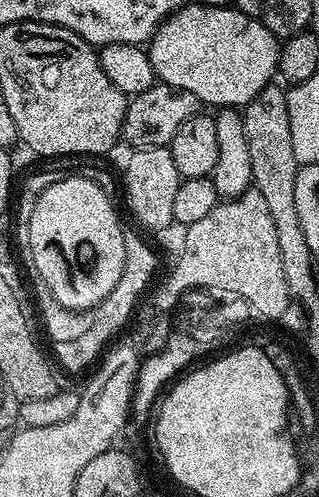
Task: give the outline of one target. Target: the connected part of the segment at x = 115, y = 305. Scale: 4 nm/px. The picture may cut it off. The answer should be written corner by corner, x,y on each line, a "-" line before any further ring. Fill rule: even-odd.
133,236
126,240
124,243
124,271
120,275
120,283
116,283
116,287
112,287
112,291
108,291
106,298
100,302
102,309
98,307
98,313
94,313
94,325
89,325
88,331
77,337
78,341
73,340
56,345
58,361
63,365
60,366
67,374
76,375
81,369
87,368
86,370
89,370
103,356
107,346
115,340
113,337
126,324
126,328
131,324
144,294
151,288
150,280
153,279
154,272
157,269
158,257
154,254
154,249
148,242
141,241
140,238

